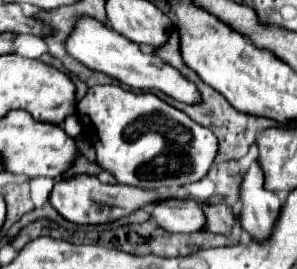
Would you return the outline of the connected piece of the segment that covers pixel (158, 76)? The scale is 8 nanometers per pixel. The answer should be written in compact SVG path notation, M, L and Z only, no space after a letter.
M81 16L75 20L75 26L73 26L69 38L65 40L65 50L69 56L79 60L87 68L109 74L111 78L117 78L131 88L161 90L163 94L167 94L179 102L185 102L185 104L199 102L199 92L197 92L195 84L189 82L187 78L183 78L173 66L169 66L155 54L143 50L139 44L127 40L123 34L111 30L109 26L105 26L103 22L91 18L91 16Z

